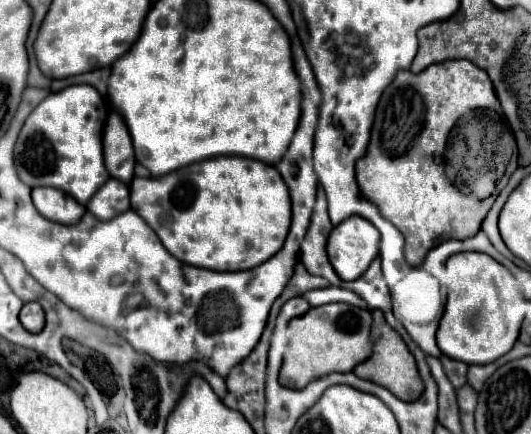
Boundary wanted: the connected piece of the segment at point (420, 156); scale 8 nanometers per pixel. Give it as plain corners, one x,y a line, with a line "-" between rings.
470,61
436,63
418,75
414,75
412,71
400,71
396,79
390,83
390,87
382,93
382,99
378,103
376,119
374,119
374,125
378,127
372,127
368,151
356,163
356,179
364,197
376,203
380,213
388,221
392,221
398,227
398,231
404,235
406,239
404,257
412,267
418,267
424,255
428,253
428,249
440,245
442,241
468,239
474,233
478,233
482,219
486,217
486,213
490,211
496,199
496,197
486,197
486,199
464,197
464,201
456,201
456,189
448,185
446,173
430,172
430,163
434,165
436,157
444,155
450,129
466,111
472,109
492,109
496,113
502,113
500,103
494,97
494,89
488,75

